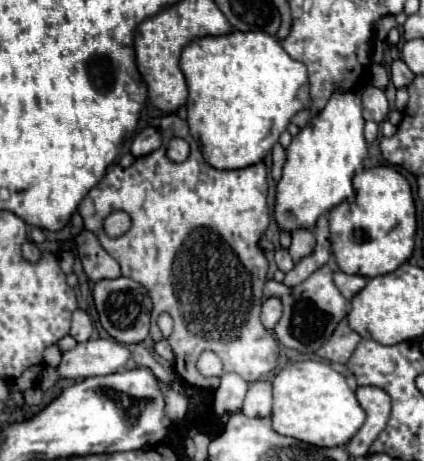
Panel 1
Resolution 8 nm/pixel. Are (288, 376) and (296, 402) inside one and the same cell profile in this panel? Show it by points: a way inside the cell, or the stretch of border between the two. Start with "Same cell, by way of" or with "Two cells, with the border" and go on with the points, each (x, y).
Same cell, by way of (293, 389)

